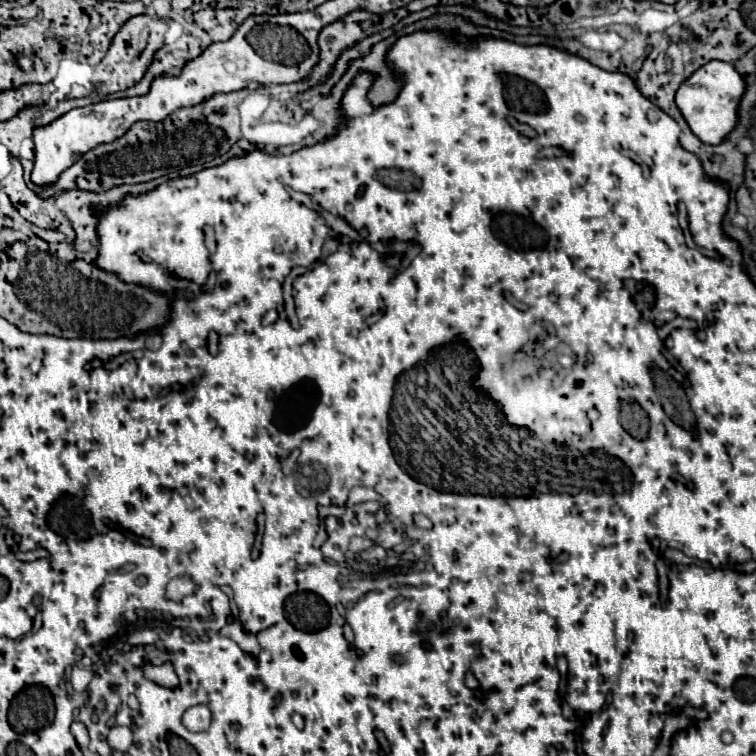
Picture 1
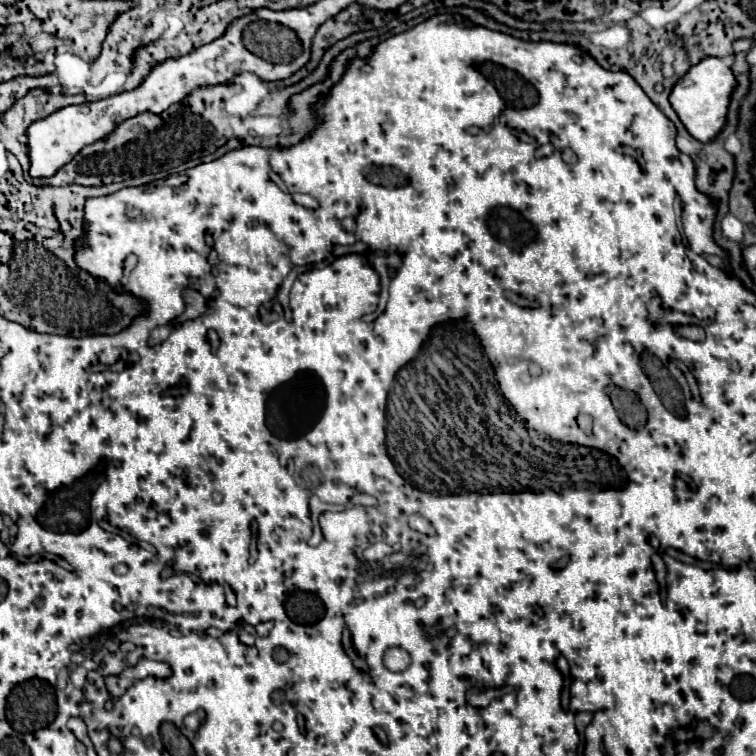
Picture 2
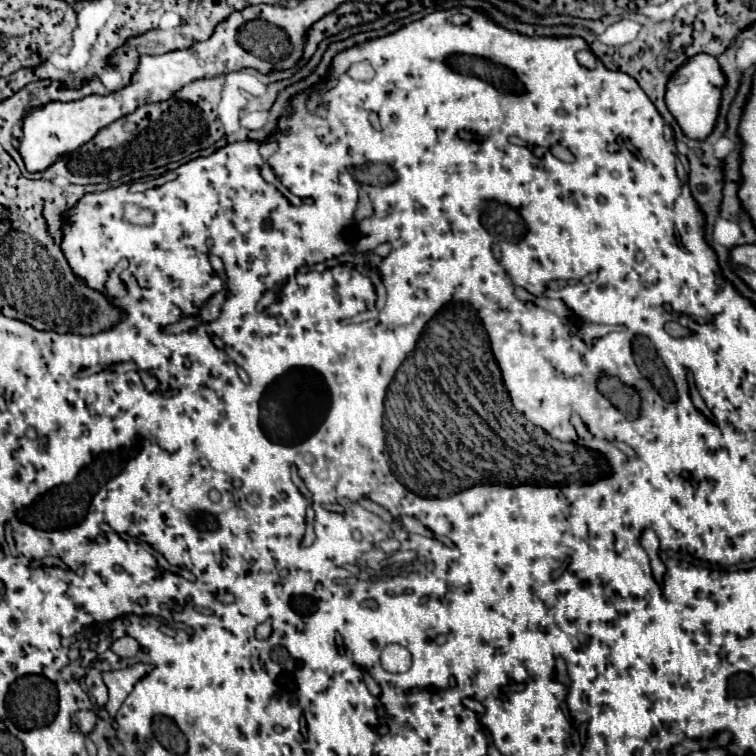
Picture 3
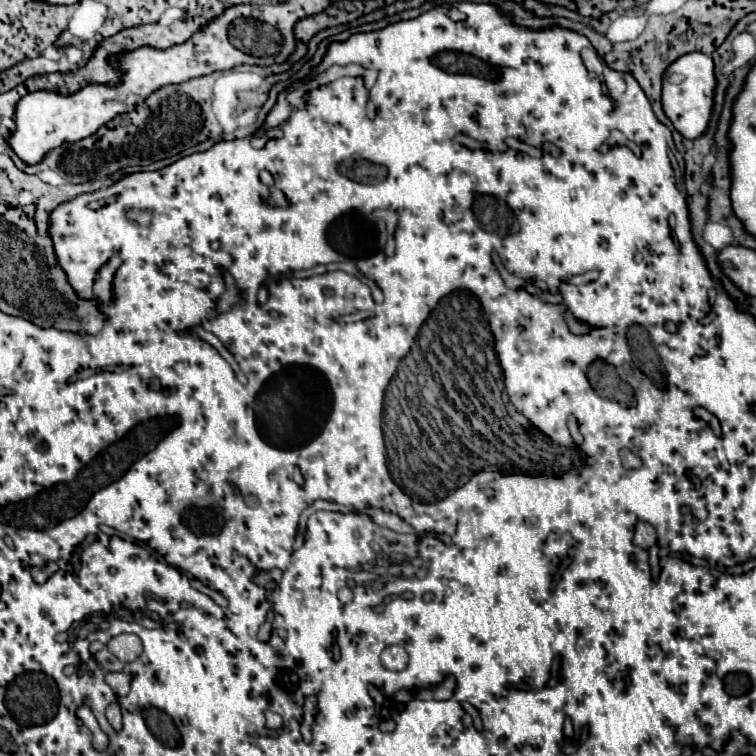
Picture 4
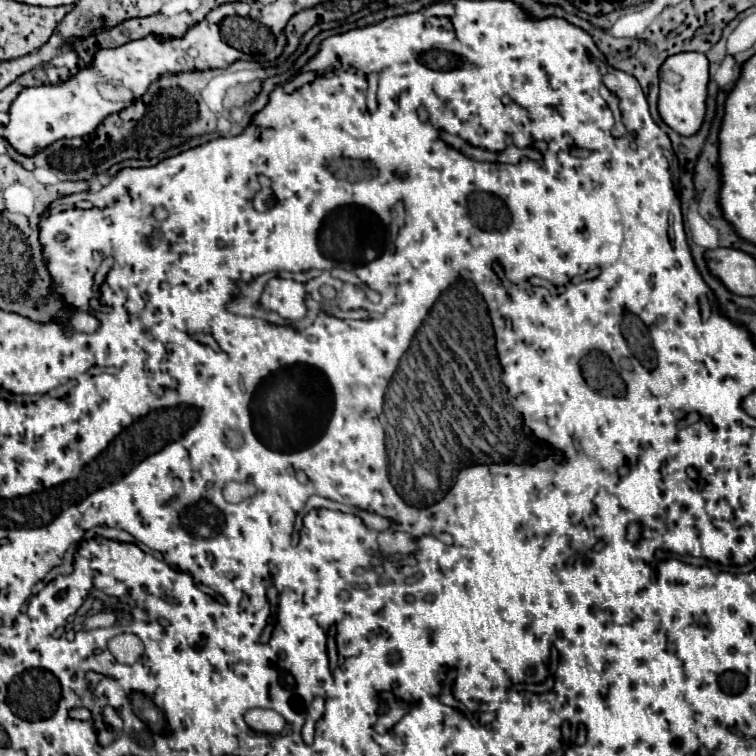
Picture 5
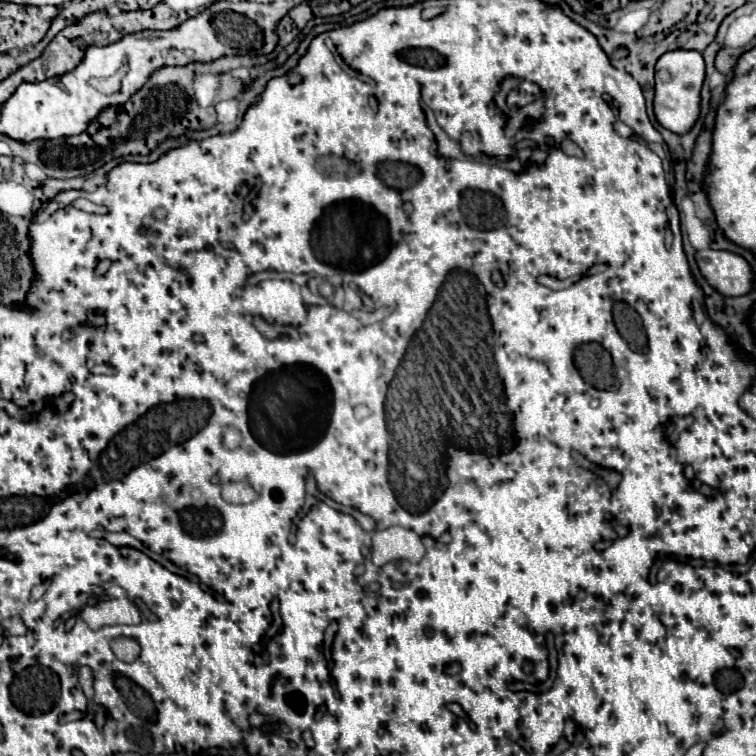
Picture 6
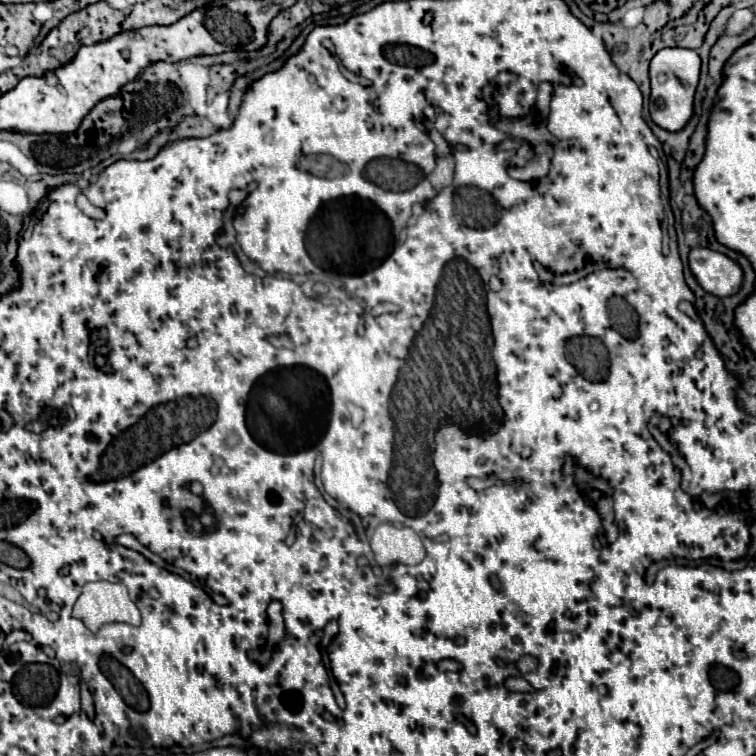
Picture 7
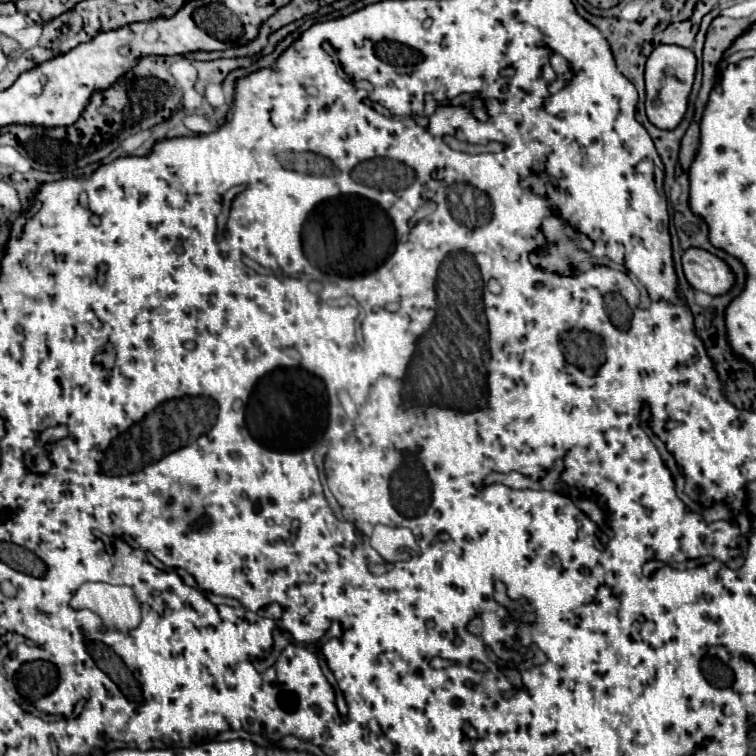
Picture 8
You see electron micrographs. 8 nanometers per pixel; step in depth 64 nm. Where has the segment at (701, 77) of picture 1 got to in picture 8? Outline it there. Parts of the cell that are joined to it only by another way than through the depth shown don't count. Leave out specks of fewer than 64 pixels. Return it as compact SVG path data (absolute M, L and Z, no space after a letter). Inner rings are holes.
M668 44L654 48L646 64L646 114L654 126L662 130L674 130L682 122L688 110L688 96L692 92L696 64L696 56L688 48ZM666 70L674 70L674 74L668 74Z

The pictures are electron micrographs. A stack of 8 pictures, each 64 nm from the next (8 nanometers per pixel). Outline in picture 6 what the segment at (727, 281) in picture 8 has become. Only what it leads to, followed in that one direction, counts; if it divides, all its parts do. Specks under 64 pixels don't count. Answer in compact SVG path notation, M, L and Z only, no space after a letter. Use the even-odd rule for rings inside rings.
M700 250L696 262L706 280L724 296L744 296L752 290L754 272L750 264L726 250Z

